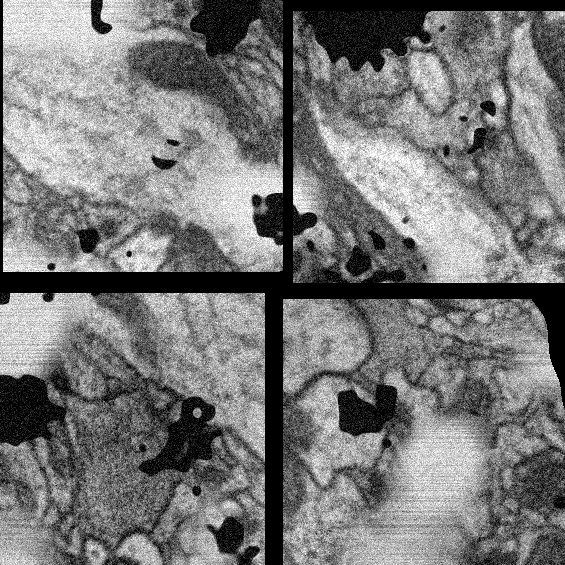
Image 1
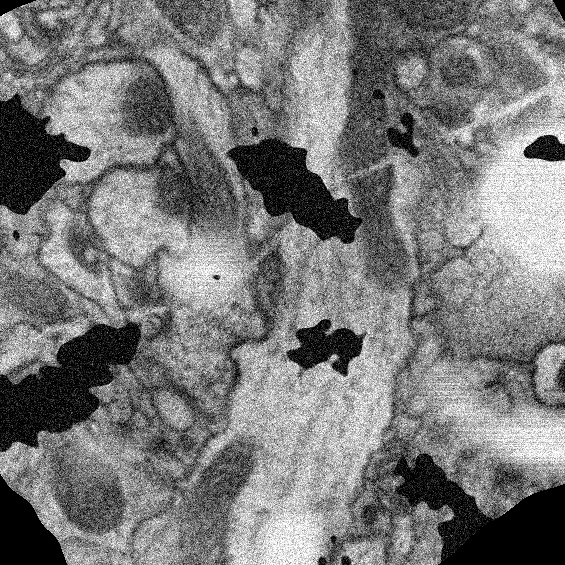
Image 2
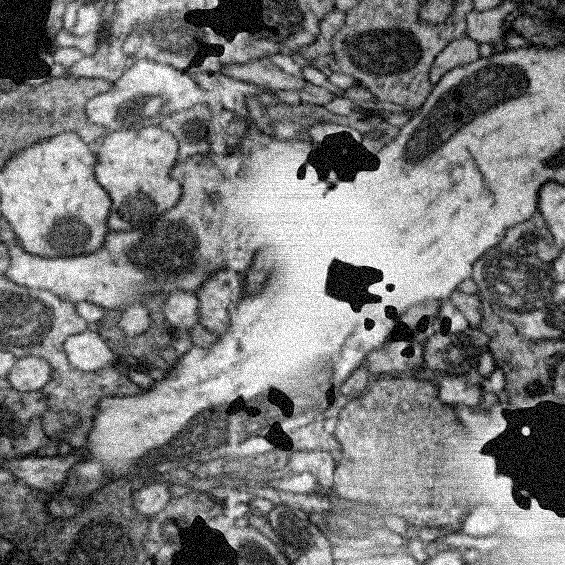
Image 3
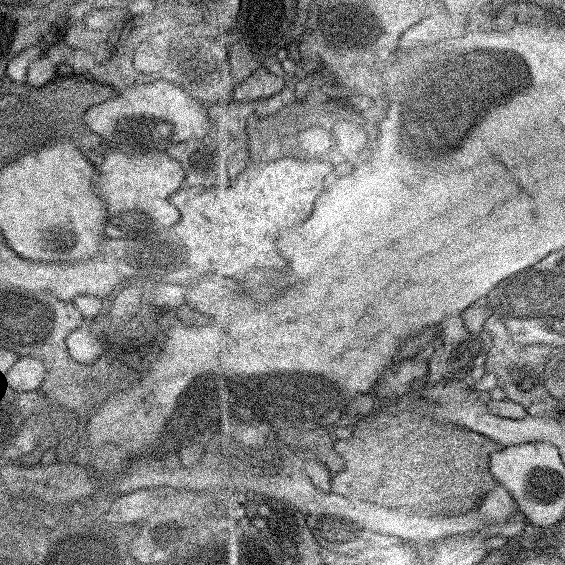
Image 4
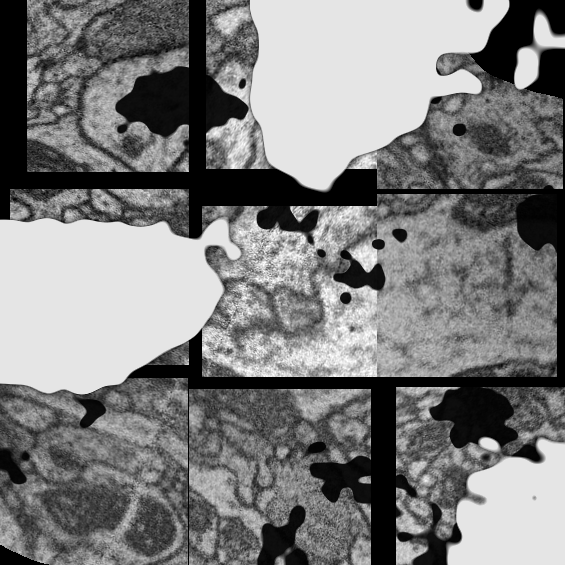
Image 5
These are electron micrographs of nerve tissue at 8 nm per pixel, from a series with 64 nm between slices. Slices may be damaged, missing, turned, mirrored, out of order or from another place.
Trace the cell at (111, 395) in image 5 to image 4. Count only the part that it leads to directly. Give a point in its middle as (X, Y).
(188, 456)

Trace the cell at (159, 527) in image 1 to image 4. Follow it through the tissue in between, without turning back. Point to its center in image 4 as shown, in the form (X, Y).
(454, 391)

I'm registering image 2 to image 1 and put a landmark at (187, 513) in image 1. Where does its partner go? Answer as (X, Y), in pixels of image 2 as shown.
(487, 383)

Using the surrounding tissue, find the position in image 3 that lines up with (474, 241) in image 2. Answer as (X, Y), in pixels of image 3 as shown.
(336, 474)

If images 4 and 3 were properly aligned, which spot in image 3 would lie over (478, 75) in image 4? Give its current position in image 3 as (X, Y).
(483, 87)

